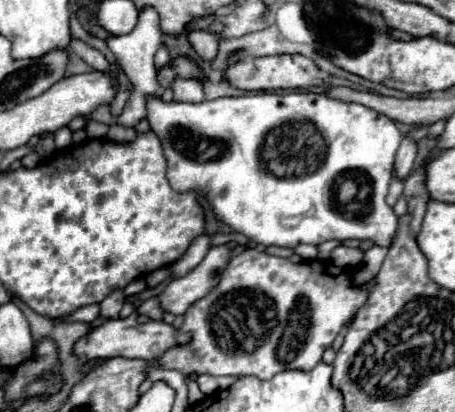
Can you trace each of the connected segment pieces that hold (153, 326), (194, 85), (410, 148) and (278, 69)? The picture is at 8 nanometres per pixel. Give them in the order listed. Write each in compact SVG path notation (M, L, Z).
M134 312L130 318L118 318L118 320L108 320L96 328L92 328L86 336L82 336L76 344L74 344L74 356L80 358L82 362L90 362L96 358L116 358L116 356L124 356L124 358L142 358L142 360L156 360L158 356L162 356L162 352L174 344L186 344L190 340L190 336L180 334L174 326L166 324L166 322L146 322L146 324L138 324L138 314Z
M174 78L170 88L174 90L174 100L182 102L204 102L204 90L202 84L196 80L184 80L184 78Z
M404 138L396 152L394 160L394 172L398 178L406 178L414 170L414 160L416 160L416 142Z
M286 54L254 58L254 60L240 60L228 66L222 72L222 78L238 90L292 90L292 88L310 88L310 86L322 84L322 80L318 78L318 68L310 58L286 56Z

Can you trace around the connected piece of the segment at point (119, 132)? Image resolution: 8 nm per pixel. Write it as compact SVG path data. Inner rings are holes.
M114 124L114 126L110 126L110 138L118 140L118 142L130 142L130 140L136 138L136 130L120 126L120 124Z

